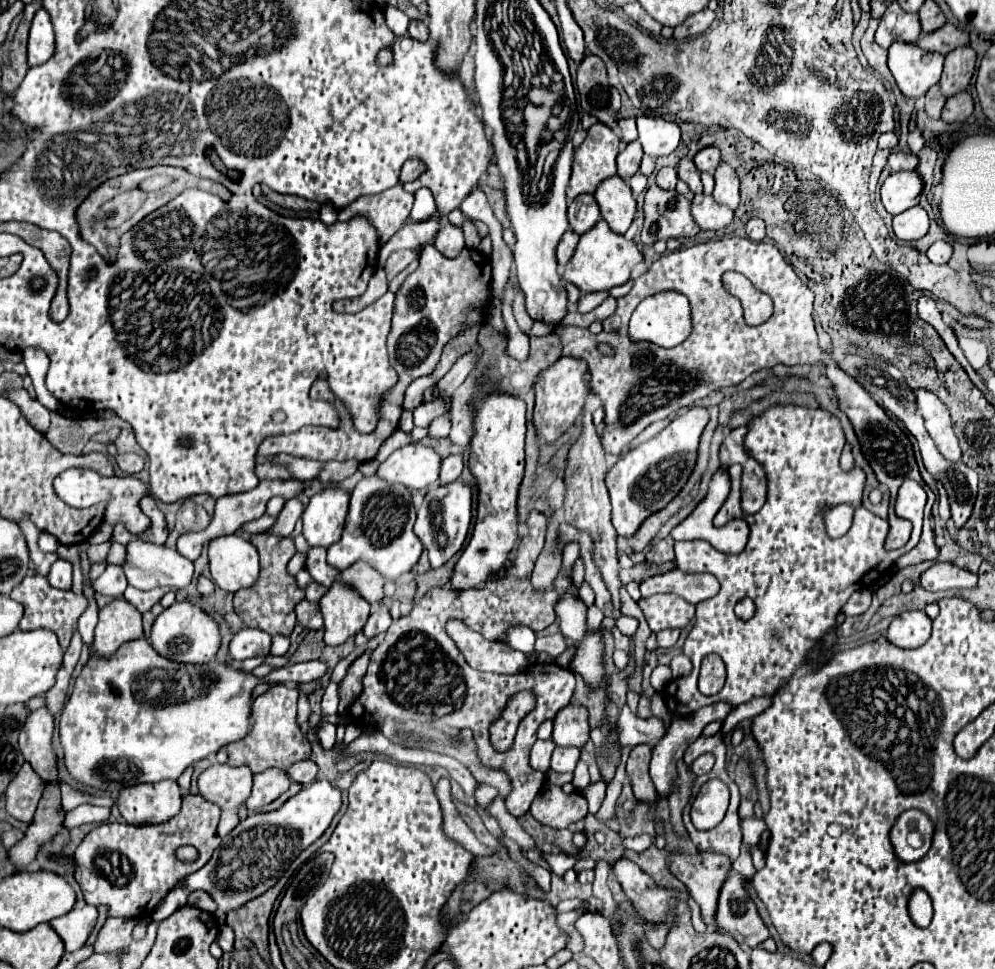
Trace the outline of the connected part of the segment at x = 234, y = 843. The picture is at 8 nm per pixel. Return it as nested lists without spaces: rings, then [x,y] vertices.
[[[313,782],[309,786],[303,786],[301,792],[289,798],[279,810],[247,816],[243,822],[237,824],[237,828],[231,830],[229,836],[221,840],[221,846],[215,850],[213,858],[201,870],[185,878],[185,888],[175,888],[163,898],[157,910],[153,910],[151,918],[155,922],[169,918],[175,910],[187,904],[187,896],[193,890],[201,888],[217,902],[215,918],[219,920],[219,924],[223,924],[229,910],[239,908],[245,902],[267,892],[281,878],[281,870],[285,872],[297,854],[309,848],[317,838],[321,838],[339,808],[341,790],[333,788],[331,782]]]

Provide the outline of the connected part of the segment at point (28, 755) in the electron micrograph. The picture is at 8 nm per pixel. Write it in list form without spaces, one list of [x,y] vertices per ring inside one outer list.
[[[47,708],[29,714],[27,724],[19,734],[19,748],[25,760],[45,782],[57,780],[57,754],[53,750],[53,716]]]

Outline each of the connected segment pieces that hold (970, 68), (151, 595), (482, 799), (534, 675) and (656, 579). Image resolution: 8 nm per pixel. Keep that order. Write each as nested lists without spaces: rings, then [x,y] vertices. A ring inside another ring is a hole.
[[[961,46],[945,56],[943,74],[939,80],[939,88],[945,98],[967,90],[971,76],[975,72],[975,58],[977,54],[971,46]]]
[[[131,586],[125,590],[123,598],[127,602],[131,602],[141,614],[147,612],[155,602],[159,602],[163,598],[163,594],[167,594],[171,588],[155,588],[155,590],[149,590],[149,592],[143,592],[143,590],[133,590]]]
[[[479,784],[477,790],[475,790],[475,802],[477,802],[477,806],[479,806],[481,810],[487,812],[489,804],[497,798],[497,794],[499,794],[499,792],[497,792],[493,786],[489,786],[489,784]]]
[[[533,510],[527,520],[529,536],[519,542],[517,560],[509,568],[509,576],[501,578],[495,592],[489,590],[447,590],[433,588],[429,590],[409,612],[409,616],[399,618],[391,624],[381,644],[371,652],[369,670],[363,678],[363,692],[351,704],[351,720],[365,720],[365,714],[371,714],[375,720],[385,716],[419,722],[441,720],[453,728],[471,728],[473,730],[479,758],[485,766],[503,768],[509,778],[513,792],[505,800],[509,814],[527,814],[533,798],[545,786],[545,774],[529,766],[529,750],[537,740],[537,728],[541,722],[551,720],[563,706],[569,704],[575,676],[571,670],[561,668],[559,664],[531,664],[525,672],[517,676],[497,676],[483,674],[473,670],[453,640],[445,634],[445,622],[449,618],[461,618],[471,630],[481,632],[487,640],[503,642],[503,636],[513,626],[529,626],[533,632],[541,632],[555,622],[553,614],[553,590],[537,590],[531,586],[531,572],[537,556],[541,554],[545,542],[547,518]],[[519,690],[533,690],[537,696],[535,712],[523,718],[517,730],[515,744],[509,752],[501,754],[491,748],[489,742],[489,724],[499,716],[507,698]]]
[[[675,568],[667,574],[647,578],[639,588],[643,598],[656,593],[674,593],[696,605],[714,597],[719,592],[719,582],[713,574],[707,574],[707,572],[685,574],[683,570]]]

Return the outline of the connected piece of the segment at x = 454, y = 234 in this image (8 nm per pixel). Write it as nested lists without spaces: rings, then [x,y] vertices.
[[[445,224],[441,226],[441,230],[437,232],[435,238],[435,248],[447,256],[447,258],[457,258],[457,254],[465,248],[465,240],[463,240],[463,232],[461,228],[453,226],[453,224]]]

